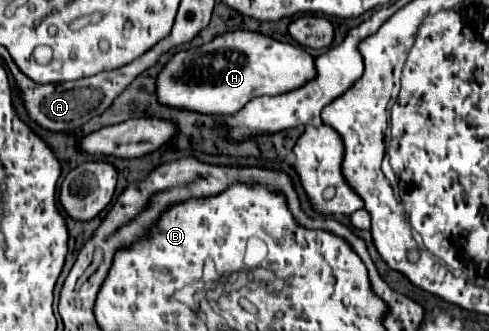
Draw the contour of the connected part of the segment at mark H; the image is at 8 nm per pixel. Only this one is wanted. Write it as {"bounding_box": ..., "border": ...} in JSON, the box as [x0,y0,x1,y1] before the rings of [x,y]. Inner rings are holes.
{"bounding_box":[157,30,315,114],"border":[[[237,30],[217,36],[213,42],[203,44],[199,48],[177,52],[157,76],[157,96],[159,102],[173,108],[189,108],[201,114],[235,114],[255,96],[265,96],[265,94],[273,96],[273,94],[291,92],[293,88],[301,88],[301,84],[307,84],[313,76],[315,76],[315,58],[307,54],[303,48],[277,42],[257,32]]]}

